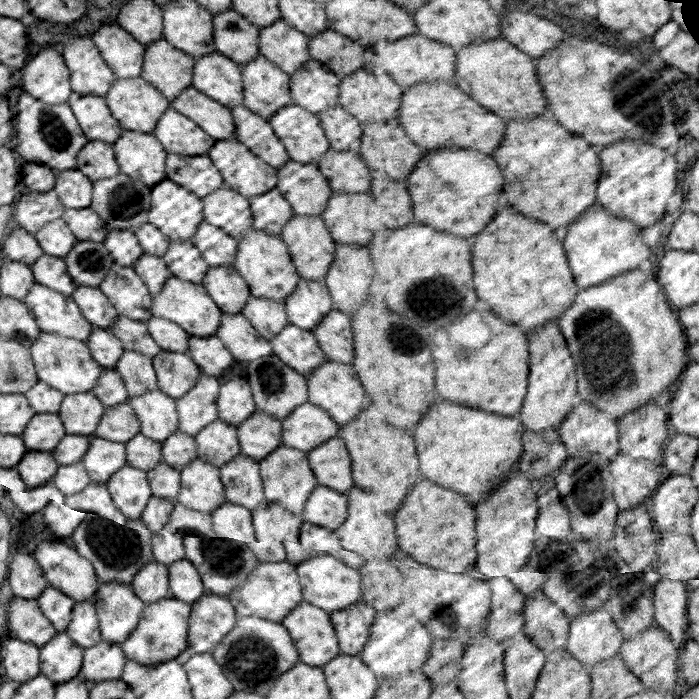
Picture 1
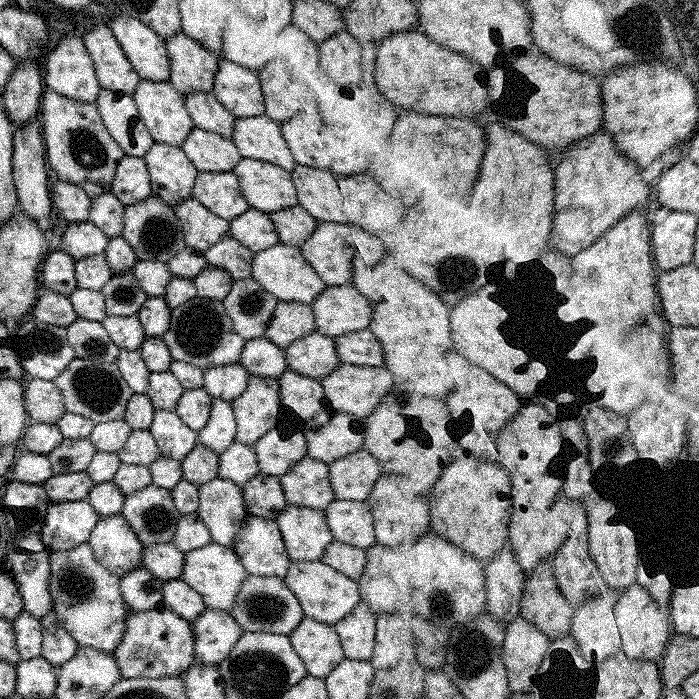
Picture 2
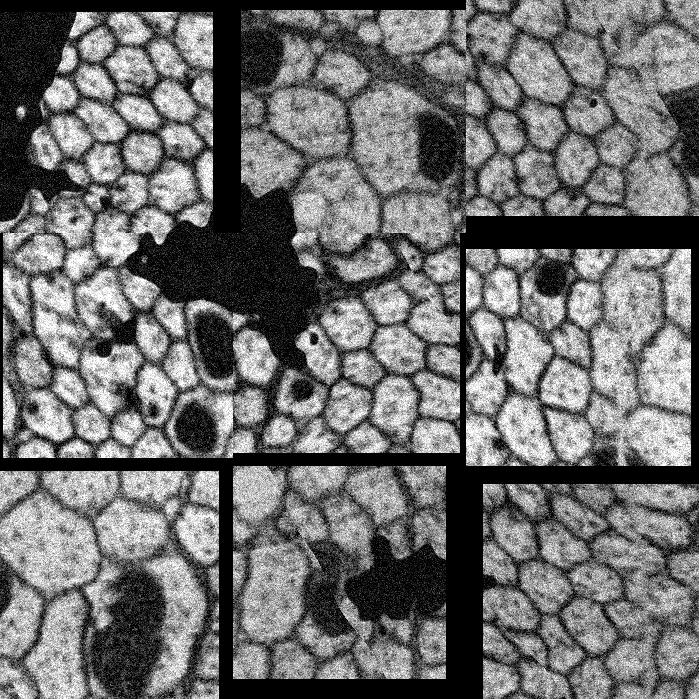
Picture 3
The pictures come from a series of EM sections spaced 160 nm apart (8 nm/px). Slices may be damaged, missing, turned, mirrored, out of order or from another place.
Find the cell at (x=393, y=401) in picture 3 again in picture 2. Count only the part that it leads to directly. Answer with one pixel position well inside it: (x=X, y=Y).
(x=172, y=177)

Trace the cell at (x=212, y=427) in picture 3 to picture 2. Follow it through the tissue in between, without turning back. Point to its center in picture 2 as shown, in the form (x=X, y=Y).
(x=216, y=633)

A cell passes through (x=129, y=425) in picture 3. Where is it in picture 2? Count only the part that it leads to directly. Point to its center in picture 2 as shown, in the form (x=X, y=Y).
(x=84, y=599)

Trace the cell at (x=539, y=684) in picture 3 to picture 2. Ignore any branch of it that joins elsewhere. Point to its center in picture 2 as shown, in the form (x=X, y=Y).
(x=268, y=188)

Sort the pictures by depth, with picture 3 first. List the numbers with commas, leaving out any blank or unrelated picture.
3, 1, 2

